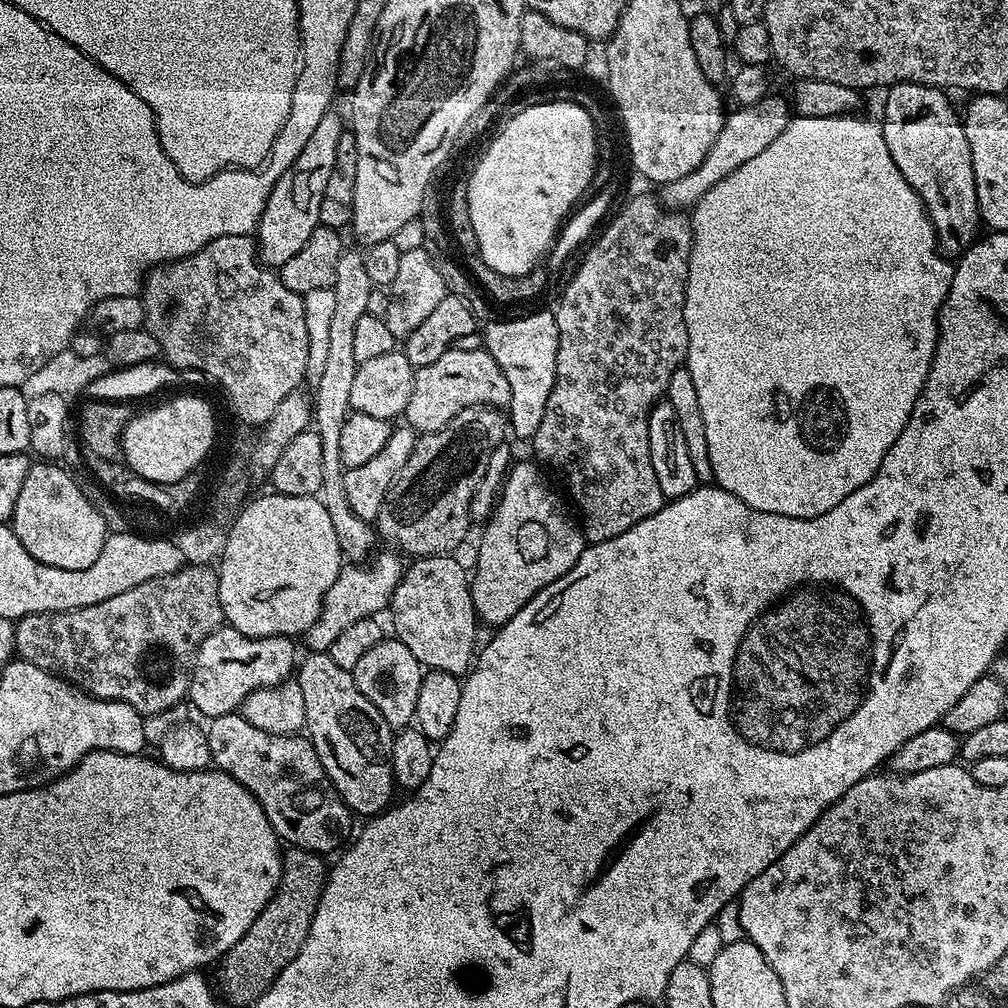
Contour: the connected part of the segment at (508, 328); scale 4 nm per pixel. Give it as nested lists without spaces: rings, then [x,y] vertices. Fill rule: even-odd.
[[[551,311],[532,312],[517,320],[496,320],[483,329],[482,344],[494,362],[498,362],[502,374],[506,374],[506,382],[510,382],[512,400],[506,409],[506,420],[511,435],[513,432],[518,439],[531,441],[542,423],[542,414],[546,414],[546,398],[550,398],[556,377],[558,326],[555,315]]]

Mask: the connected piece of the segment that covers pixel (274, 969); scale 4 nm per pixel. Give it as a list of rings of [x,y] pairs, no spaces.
[[[289,847],[283,857],[284,865],[276,893],[262,914],[254,918],[254,926],[250,926],[250,930],[246,930],[246,934],[242,934],[242,938],[230,946],[228,953],[220,957],[215,969],[219,995],[229,1005],[250,1006],[258,997],[266,994],[274,978],[278,978],[278,974],[282,974],[290,962],[294,962],[302,950],[302,942],[306,942],[306,934],[310,934],[310,922],[314,922],[314,910],[318,910],[318,902],[328,880],[329,865],[324,865],[325,857],[321,853],[308,852],[304,848]]]

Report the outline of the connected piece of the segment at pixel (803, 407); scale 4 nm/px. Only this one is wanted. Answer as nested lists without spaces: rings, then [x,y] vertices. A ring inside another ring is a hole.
[[[845,114],[842,116],[823,116],[822,118],[806,118],[796,116],[789,119],[786,130],[762,150],[762,154],[750,158],[746,166],[738,166],[734,174],[722,178],[718,186],[710,186],[706,194],[696,203],[696,207],[691,209],[690,219],[692,221],[692,253],[690,254],[690,266],[688,267],[688,285],[686,286],[686,298],[684,299],[684,317],[686,318],[686,334],[688,335],[688,359],[686,367],[690,378],[694,378],[694,386],[698,393],[698,406],[702,406],[702,422],[706,426],[706,442],[710,450],[710,466],[712,467],[712,480],[719,487],[725,488],[734,498],[742,498],[748,508],[762,510],[770,514],[782,514],[790,518],[814,518],[826,514],[826,510],[834,510],[842,498],[850,498],[854,490],[866,486],[876,477],[876,471],[882,466],[882,458],[898,442],[898,434],[906,430],[906,422],[910,422],[914,402],[924,389],[924,383],[928,377],[928,371],[932,365],[932,359],[936,353],[936,337],[938,335],[938,321],[940,318],[940,308],[944,305],[946,294],[954,287],[952,280],[952,264],[942,255],[938,247],[936,231],[930,222],[928,212],[924,209],[924,203],[918,198],[918,194],[902,178],[902,170],[894,166],[894,158],[890,158],[890,146],[886,146],[884,129],[879,123],[872,120],[863,120],[860,114]]]

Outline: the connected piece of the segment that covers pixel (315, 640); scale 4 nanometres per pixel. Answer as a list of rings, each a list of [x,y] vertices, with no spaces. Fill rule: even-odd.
[[[377,551],[371,559],[359,566],[341,568],[338,578],[334,578],[334,586],[330,586],[326,594],[319,618],[314,622],[314,626],[310,626],[308,632],[303,633],[302,640],[308,643],[309,653],[327,652],[330,642],[334,642],[334,638],[338,638],[342,630],[347,630],[353,622],[362,618],[379,617],[380,611],[383,608],[385,611],[391,605],[392,595],[404,576],[406,564],[395,551],[384,551],[388,552]]]

